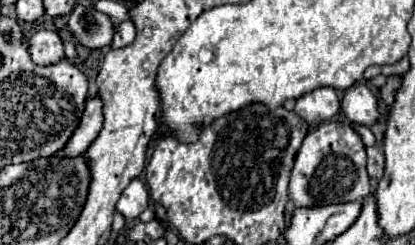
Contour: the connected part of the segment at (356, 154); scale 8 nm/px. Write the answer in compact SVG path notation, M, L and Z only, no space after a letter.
M326 121L304 137L302 147L296 153L288 185L288 199L294 207L362 201L370 193L372 183L366 173L366 147L356 129L348 123Z

